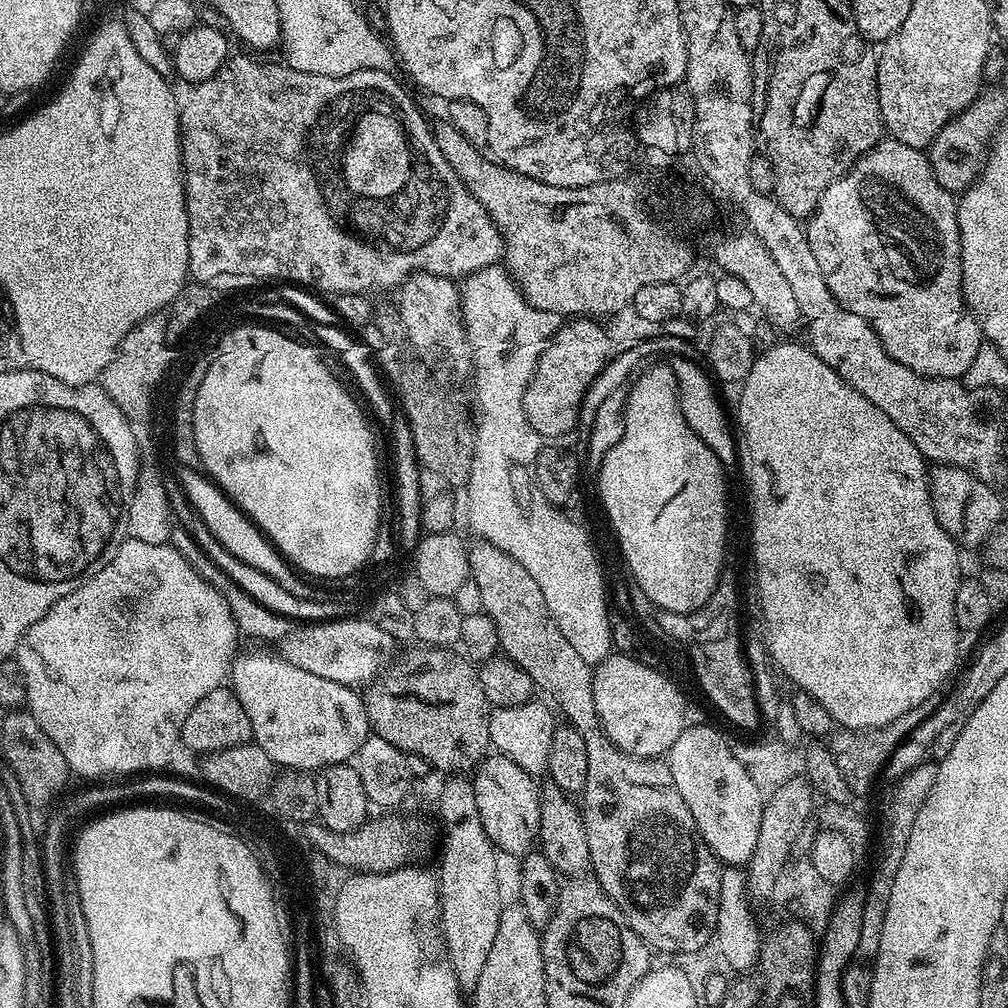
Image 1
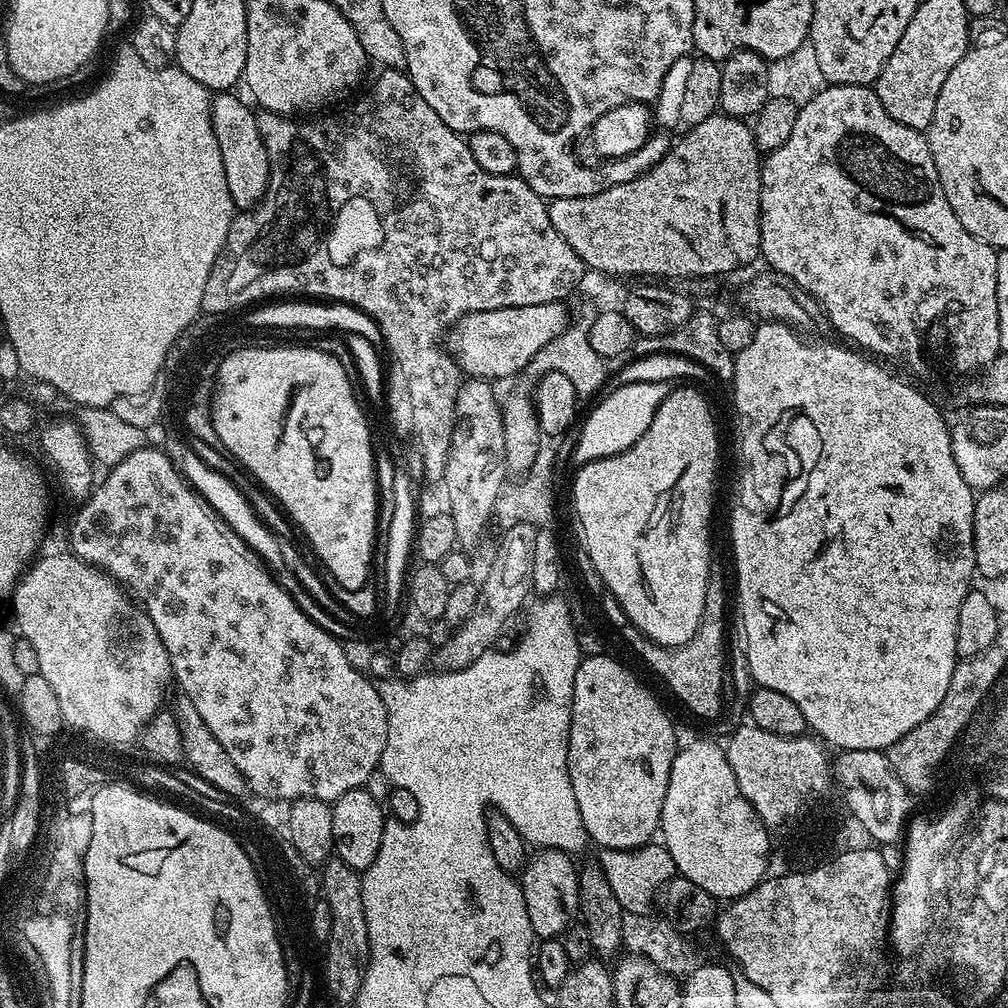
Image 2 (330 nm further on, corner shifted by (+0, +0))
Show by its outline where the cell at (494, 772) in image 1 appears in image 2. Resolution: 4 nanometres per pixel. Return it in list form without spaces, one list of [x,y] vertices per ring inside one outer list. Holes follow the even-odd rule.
[[[545,848],[537,851],[524,865],[518,883],[524,893],[528,921],[537,937],[563,937],[577,919],[580,911],[580,874],[578,864],[572,860],[575,859],[567,852]]]

